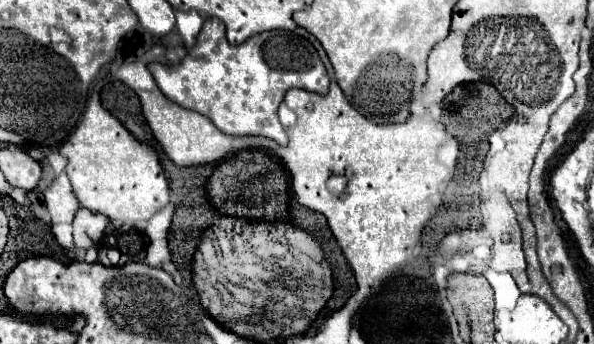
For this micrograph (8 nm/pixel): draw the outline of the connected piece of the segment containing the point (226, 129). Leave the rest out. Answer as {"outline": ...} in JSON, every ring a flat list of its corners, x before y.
{"outline":[[216,17,204,21,196,43,178,63,148,63,148,71,168,99,206,115,222,133,266,135,280,145,286,145,286,133,276,111,284,93,292,87,328,91,328,73,308,39,288,31,264,31,240,45,230,45,224,25]]}

